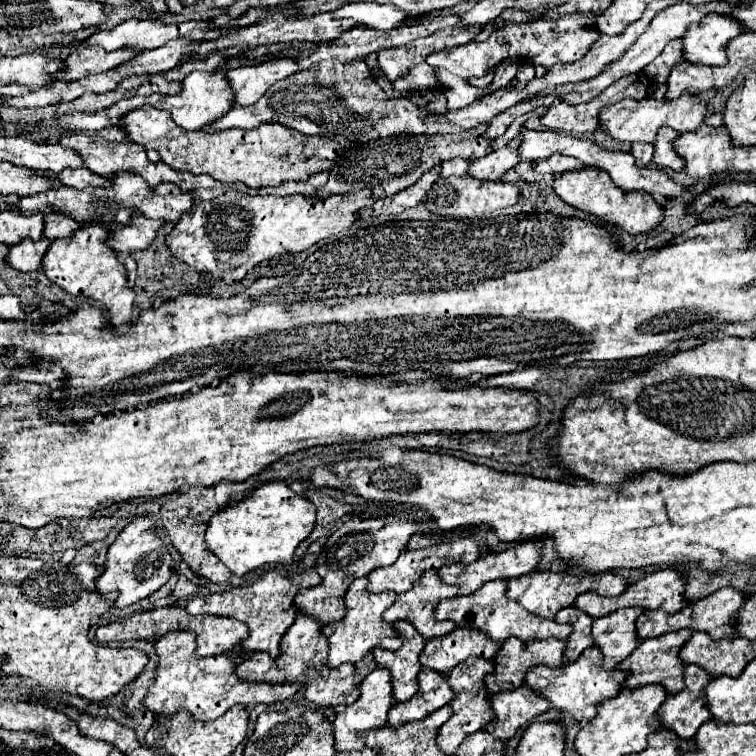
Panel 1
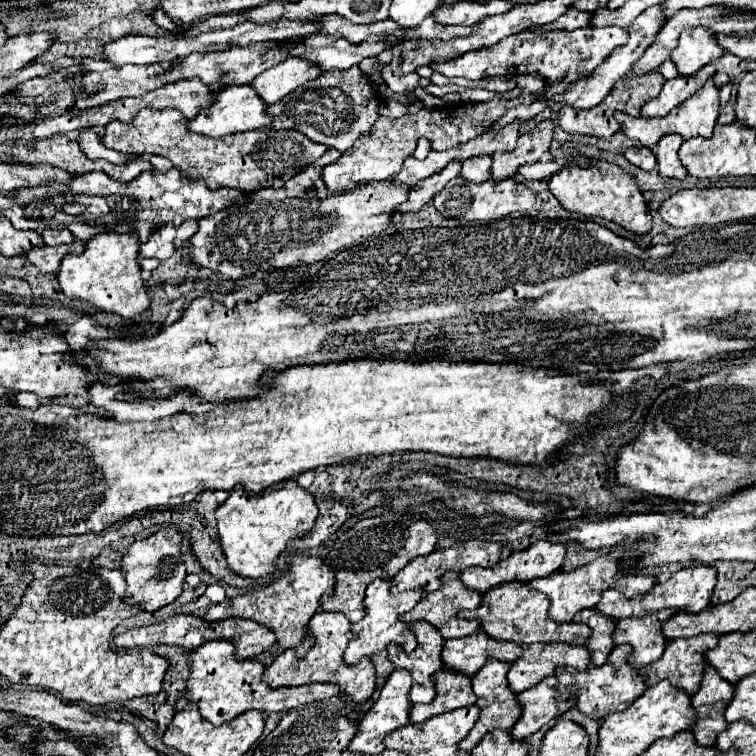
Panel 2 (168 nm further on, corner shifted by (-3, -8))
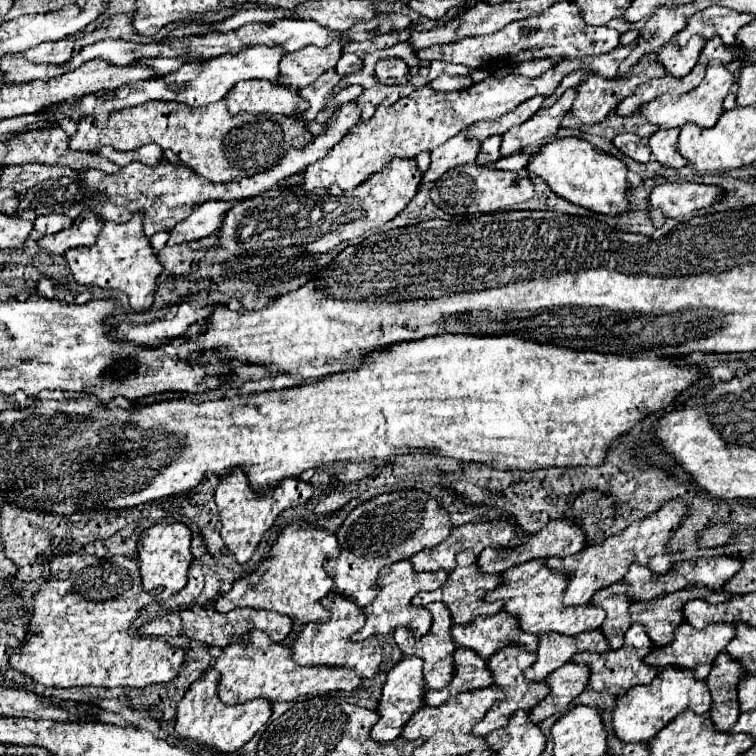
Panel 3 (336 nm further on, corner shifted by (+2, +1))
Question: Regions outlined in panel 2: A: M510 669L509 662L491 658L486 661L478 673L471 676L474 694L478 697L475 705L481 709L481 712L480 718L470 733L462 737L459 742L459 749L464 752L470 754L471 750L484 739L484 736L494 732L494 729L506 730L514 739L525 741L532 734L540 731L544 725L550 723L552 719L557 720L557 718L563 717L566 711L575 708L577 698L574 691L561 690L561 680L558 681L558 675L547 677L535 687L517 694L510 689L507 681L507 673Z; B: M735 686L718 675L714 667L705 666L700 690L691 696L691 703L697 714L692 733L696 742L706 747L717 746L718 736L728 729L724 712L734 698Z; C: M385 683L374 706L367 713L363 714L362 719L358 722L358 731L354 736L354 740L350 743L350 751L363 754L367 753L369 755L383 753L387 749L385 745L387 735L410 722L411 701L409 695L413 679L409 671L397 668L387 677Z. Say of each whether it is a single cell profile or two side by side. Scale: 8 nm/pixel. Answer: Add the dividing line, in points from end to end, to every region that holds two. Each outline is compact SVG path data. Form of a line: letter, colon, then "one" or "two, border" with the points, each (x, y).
A: two, border (518, 694), (517, 699), (521, 704), (521, 714), (509, 732)
B: one
C: one

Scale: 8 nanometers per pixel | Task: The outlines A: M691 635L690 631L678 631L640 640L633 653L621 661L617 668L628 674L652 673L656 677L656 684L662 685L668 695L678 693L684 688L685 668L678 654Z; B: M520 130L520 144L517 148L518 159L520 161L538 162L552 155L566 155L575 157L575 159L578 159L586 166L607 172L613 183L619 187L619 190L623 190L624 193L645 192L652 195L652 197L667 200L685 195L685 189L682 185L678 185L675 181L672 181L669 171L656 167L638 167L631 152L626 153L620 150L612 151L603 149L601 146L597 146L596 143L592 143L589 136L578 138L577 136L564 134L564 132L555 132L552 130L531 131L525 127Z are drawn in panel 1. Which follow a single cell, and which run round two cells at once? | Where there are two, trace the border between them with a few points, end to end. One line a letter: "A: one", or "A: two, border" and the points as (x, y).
A: one
B: one

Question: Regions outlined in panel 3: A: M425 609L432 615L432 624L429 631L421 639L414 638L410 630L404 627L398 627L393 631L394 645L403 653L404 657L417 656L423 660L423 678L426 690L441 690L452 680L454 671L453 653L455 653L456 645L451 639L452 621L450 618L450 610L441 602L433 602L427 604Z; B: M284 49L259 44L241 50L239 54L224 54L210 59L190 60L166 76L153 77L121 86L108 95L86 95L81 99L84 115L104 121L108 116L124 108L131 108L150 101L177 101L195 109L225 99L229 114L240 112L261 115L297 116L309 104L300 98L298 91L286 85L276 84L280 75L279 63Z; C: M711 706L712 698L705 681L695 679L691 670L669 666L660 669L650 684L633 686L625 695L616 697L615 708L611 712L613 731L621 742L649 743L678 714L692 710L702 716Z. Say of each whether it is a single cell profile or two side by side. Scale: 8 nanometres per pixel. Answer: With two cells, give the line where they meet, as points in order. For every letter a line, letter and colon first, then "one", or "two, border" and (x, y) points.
A: one
B: two, border (275, 81), (264, 78), (244, 79), (235, 83), (226, 92), (224, 98)
C: one

